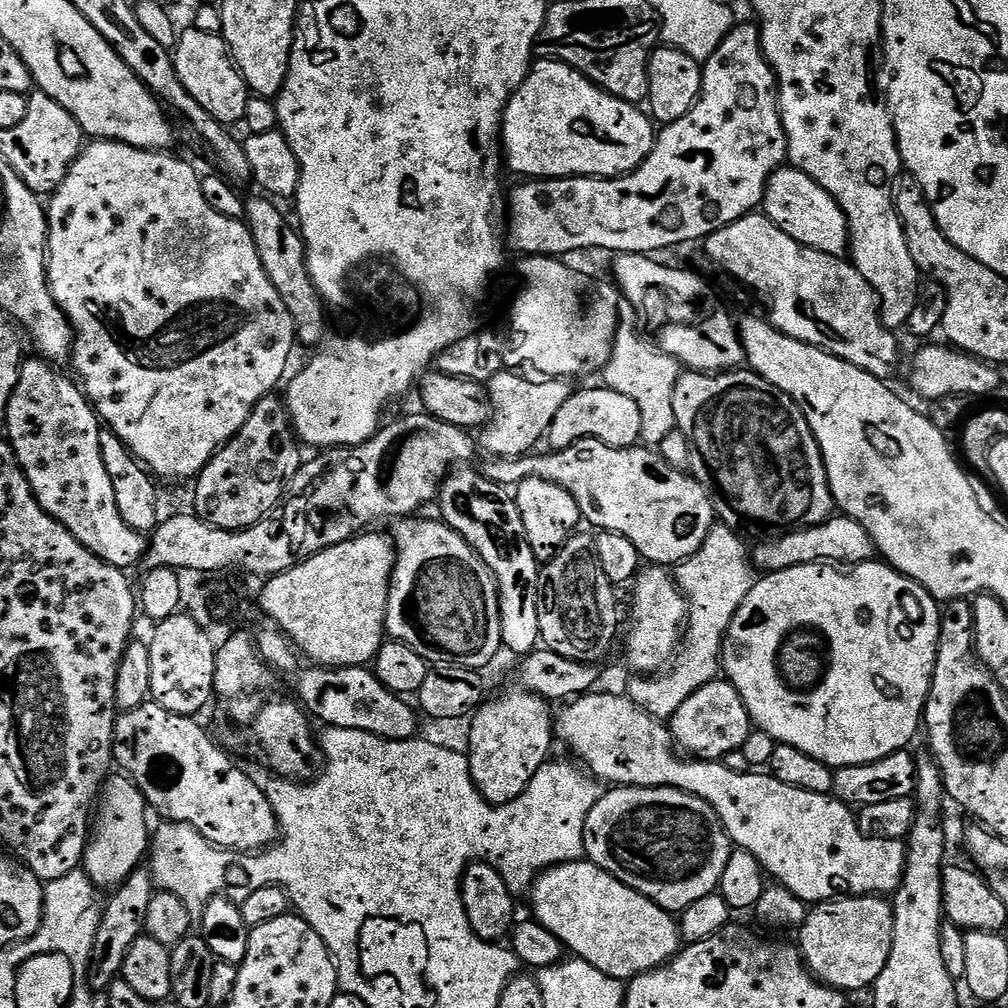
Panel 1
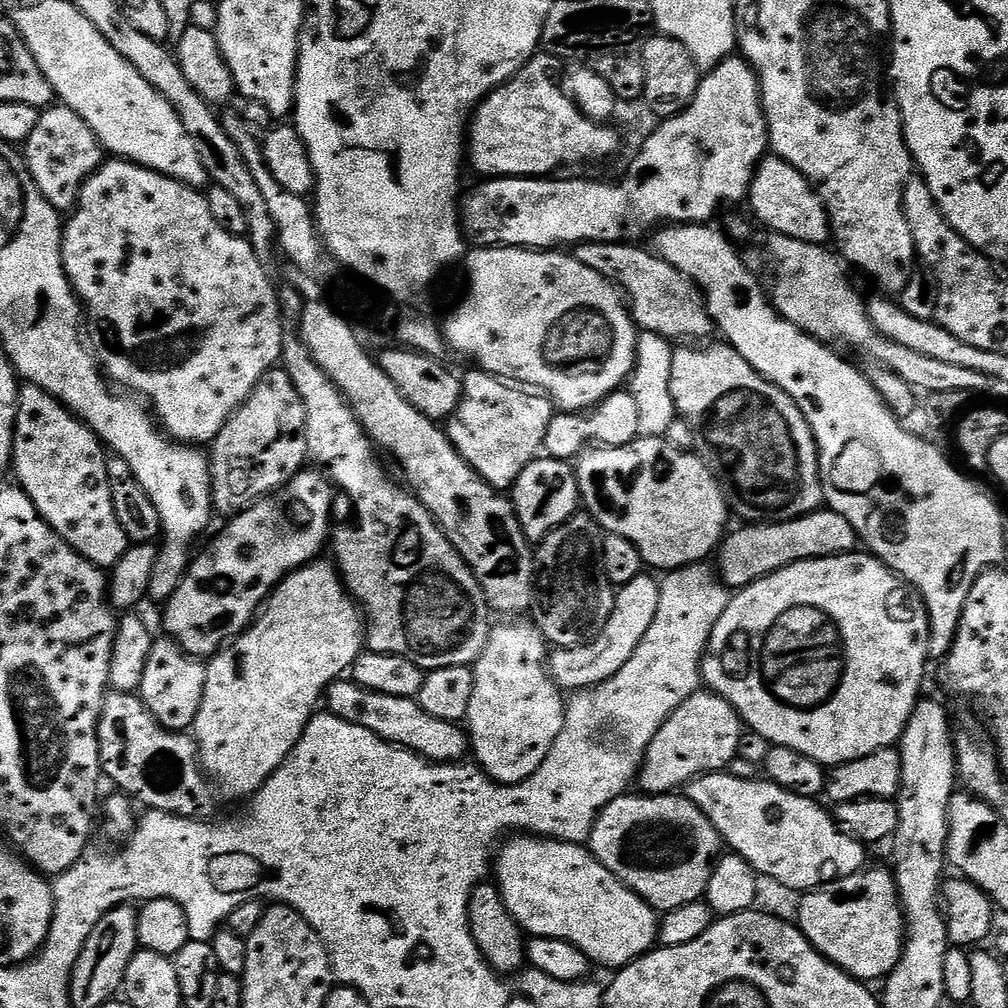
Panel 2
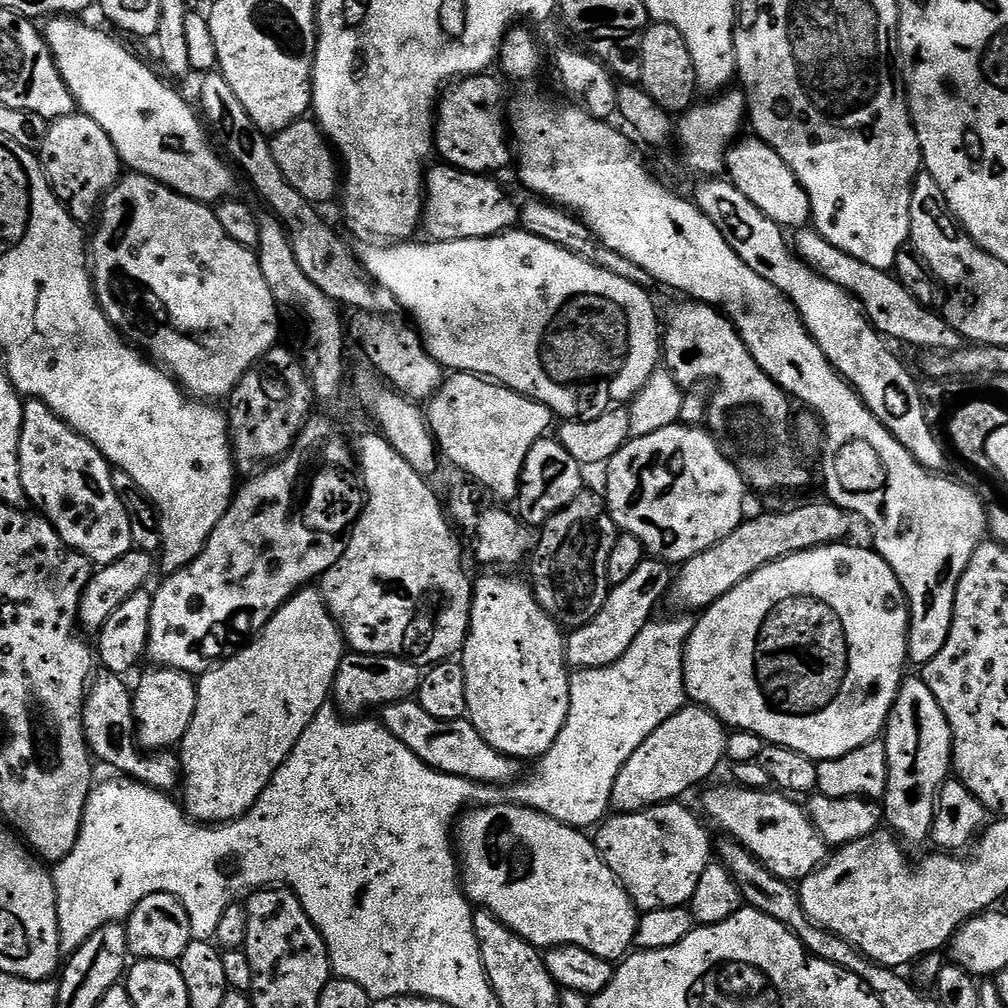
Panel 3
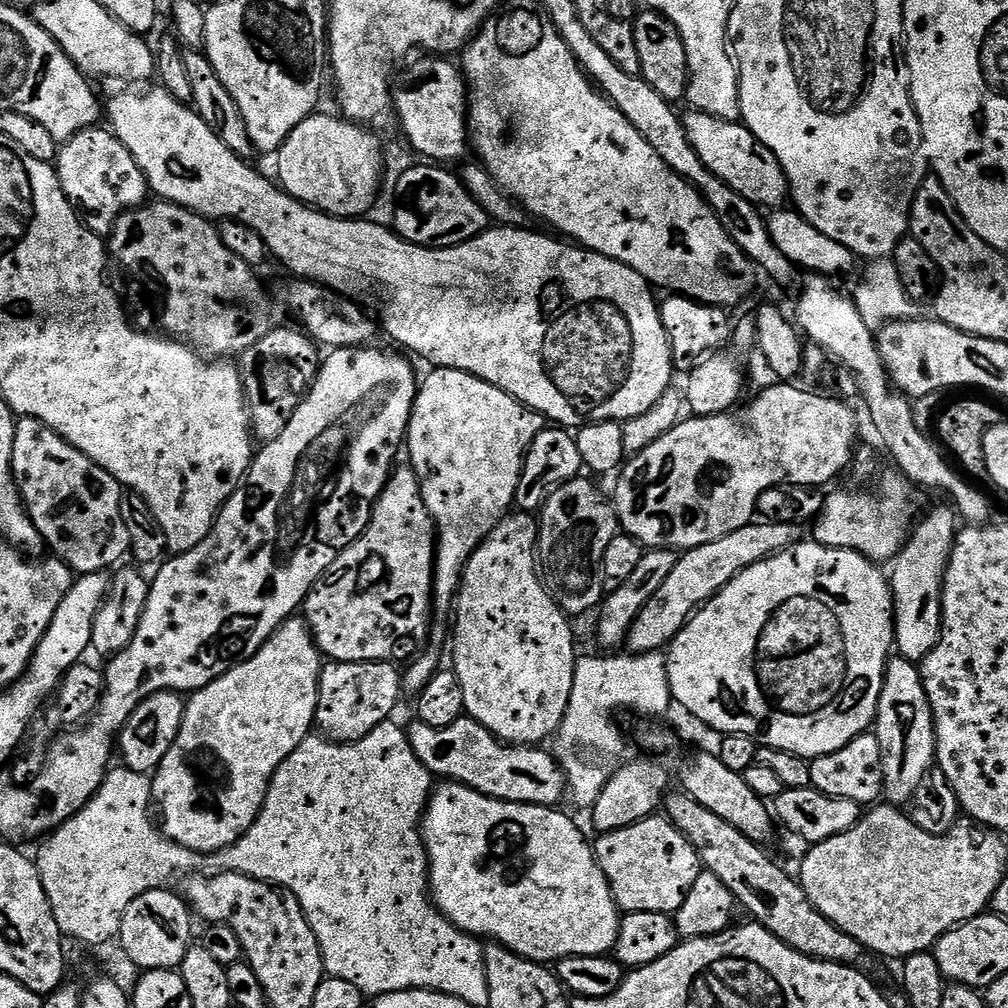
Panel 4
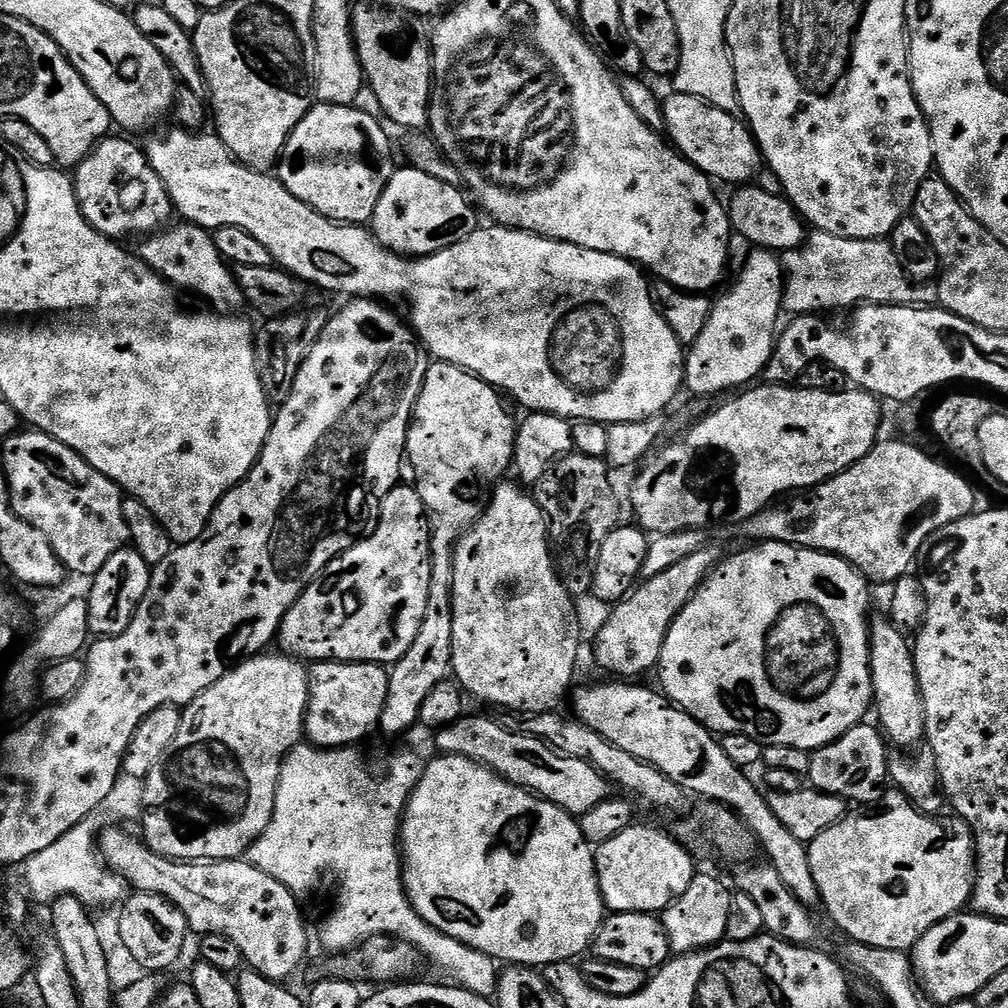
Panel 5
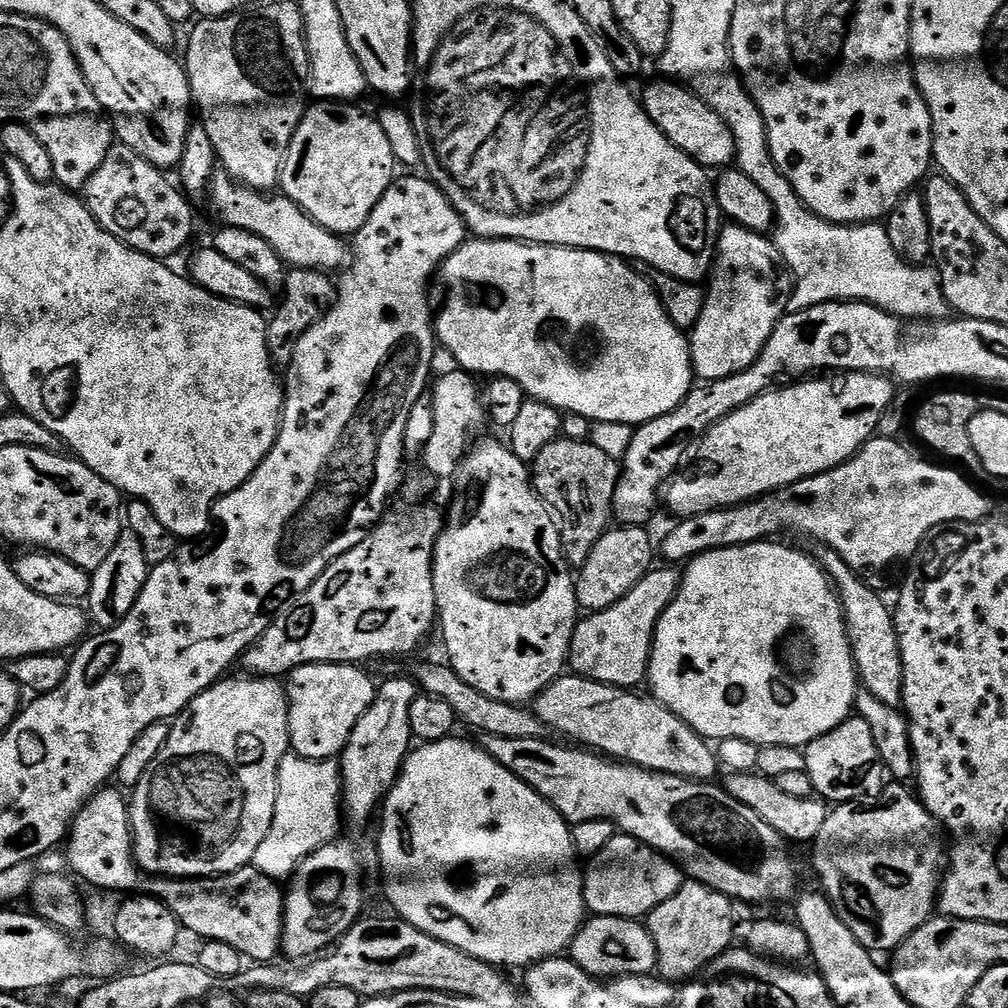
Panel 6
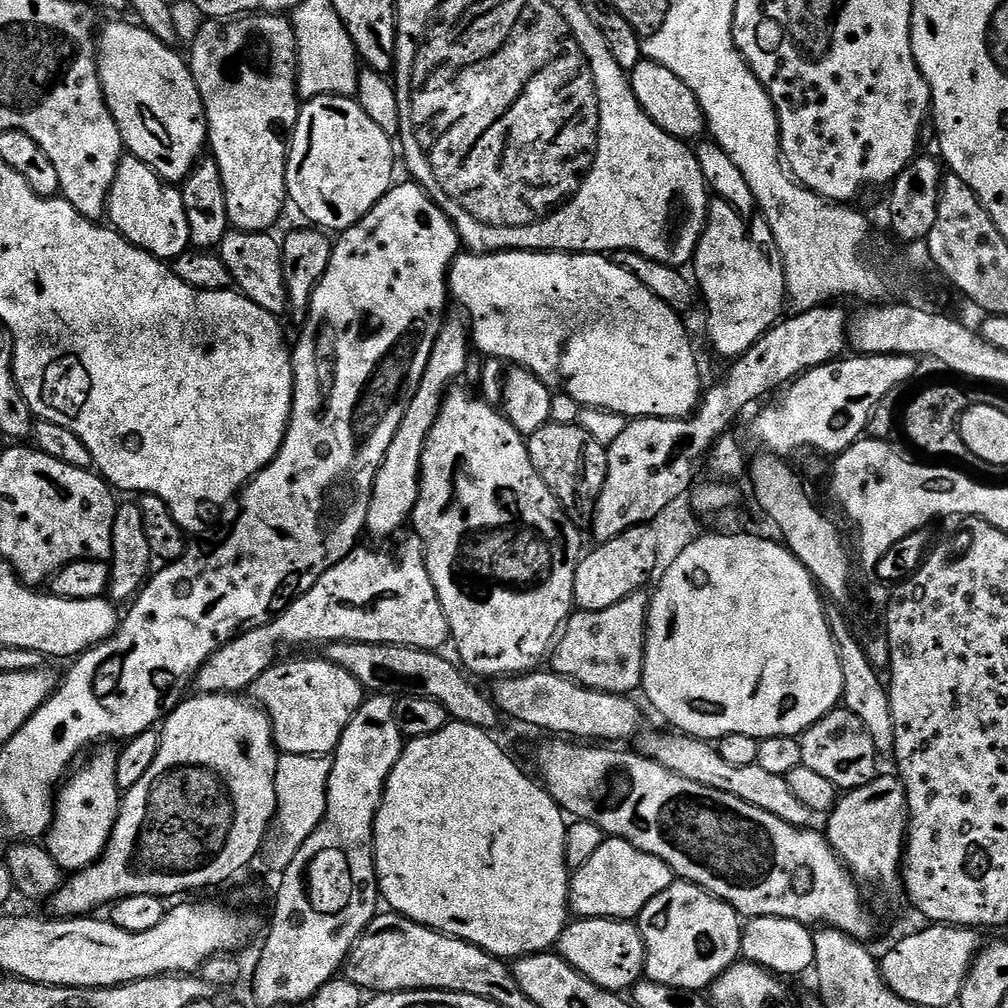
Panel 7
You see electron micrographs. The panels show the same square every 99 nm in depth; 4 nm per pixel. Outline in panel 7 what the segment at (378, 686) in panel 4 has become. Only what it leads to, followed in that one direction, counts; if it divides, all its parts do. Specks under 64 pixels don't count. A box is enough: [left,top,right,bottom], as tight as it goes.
[250,660,366,756]

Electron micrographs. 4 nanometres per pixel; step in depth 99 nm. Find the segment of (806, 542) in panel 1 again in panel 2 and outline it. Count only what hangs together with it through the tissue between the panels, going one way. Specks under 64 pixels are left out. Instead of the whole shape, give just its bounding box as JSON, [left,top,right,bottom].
[718,510,858,590]

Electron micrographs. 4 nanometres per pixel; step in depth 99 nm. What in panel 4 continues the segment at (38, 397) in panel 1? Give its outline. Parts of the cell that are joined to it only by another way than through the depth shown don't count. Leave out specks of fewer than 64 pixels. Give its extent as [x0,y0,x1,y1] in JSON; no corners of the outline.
[12,418,132,573]

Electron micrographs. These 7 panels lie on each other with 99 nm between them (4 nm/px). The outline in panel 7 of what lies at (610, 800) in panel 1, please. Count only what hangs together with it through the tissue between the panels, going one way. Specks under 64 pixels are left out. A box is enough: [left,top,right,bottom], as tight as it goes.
[568,838,674,921]

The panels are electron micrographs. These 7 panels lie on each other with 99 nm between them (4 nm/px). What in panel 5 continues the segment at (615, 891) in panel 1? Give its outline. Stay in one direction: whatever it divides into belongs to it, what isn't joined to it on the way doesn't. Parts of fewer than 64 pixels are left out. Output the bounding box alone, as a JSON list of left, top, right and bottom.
[399,754,606,966]

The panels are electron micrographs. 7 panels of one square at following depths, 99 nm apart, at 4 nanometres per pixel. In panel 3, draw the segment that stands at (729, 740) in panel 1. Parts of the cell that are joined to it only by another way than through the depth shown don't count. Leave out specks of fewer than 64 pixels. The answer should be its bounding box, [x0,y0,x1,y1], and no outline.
[611,706,727,813]

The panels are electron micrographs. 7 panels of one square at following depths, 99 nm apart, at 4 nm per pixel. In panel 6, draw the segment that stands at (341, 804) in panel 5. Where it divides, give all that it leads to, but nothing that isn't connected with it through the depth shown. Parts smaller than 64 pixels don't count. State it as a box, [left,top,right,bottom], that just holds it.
[254,754,342,882]

